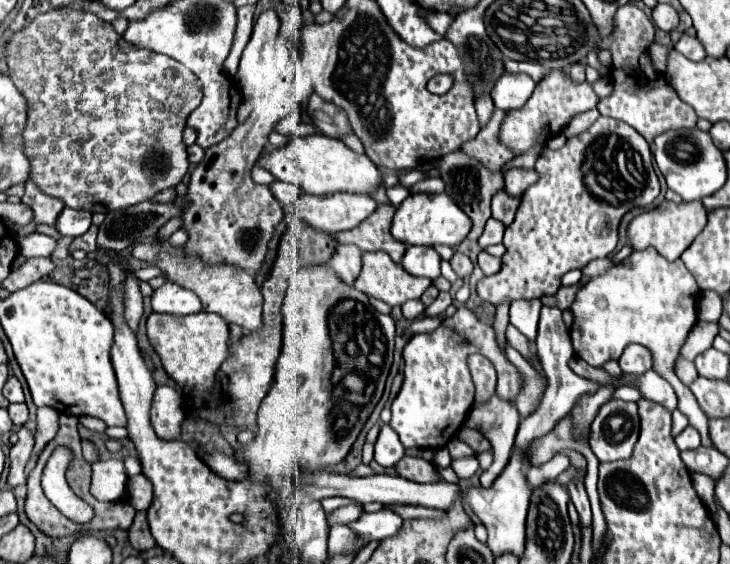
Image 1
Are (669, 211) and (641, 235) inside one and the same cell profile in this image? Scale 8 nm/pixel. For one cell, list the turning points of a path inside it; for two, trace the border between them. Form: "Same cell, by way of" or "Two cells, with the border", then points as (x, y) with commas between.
Same cell, by way of (647, 225)

